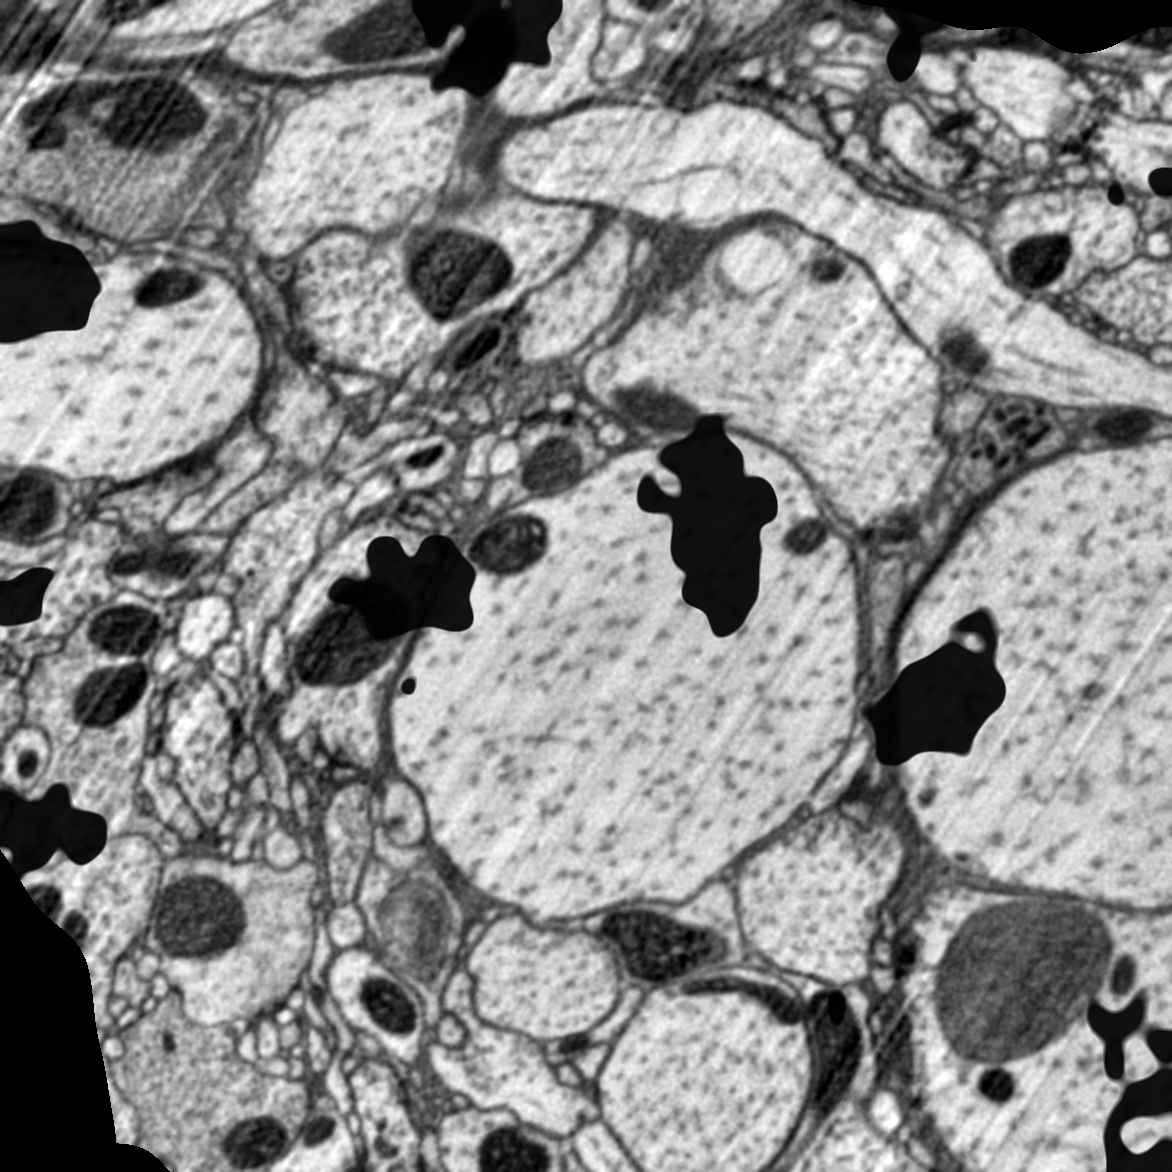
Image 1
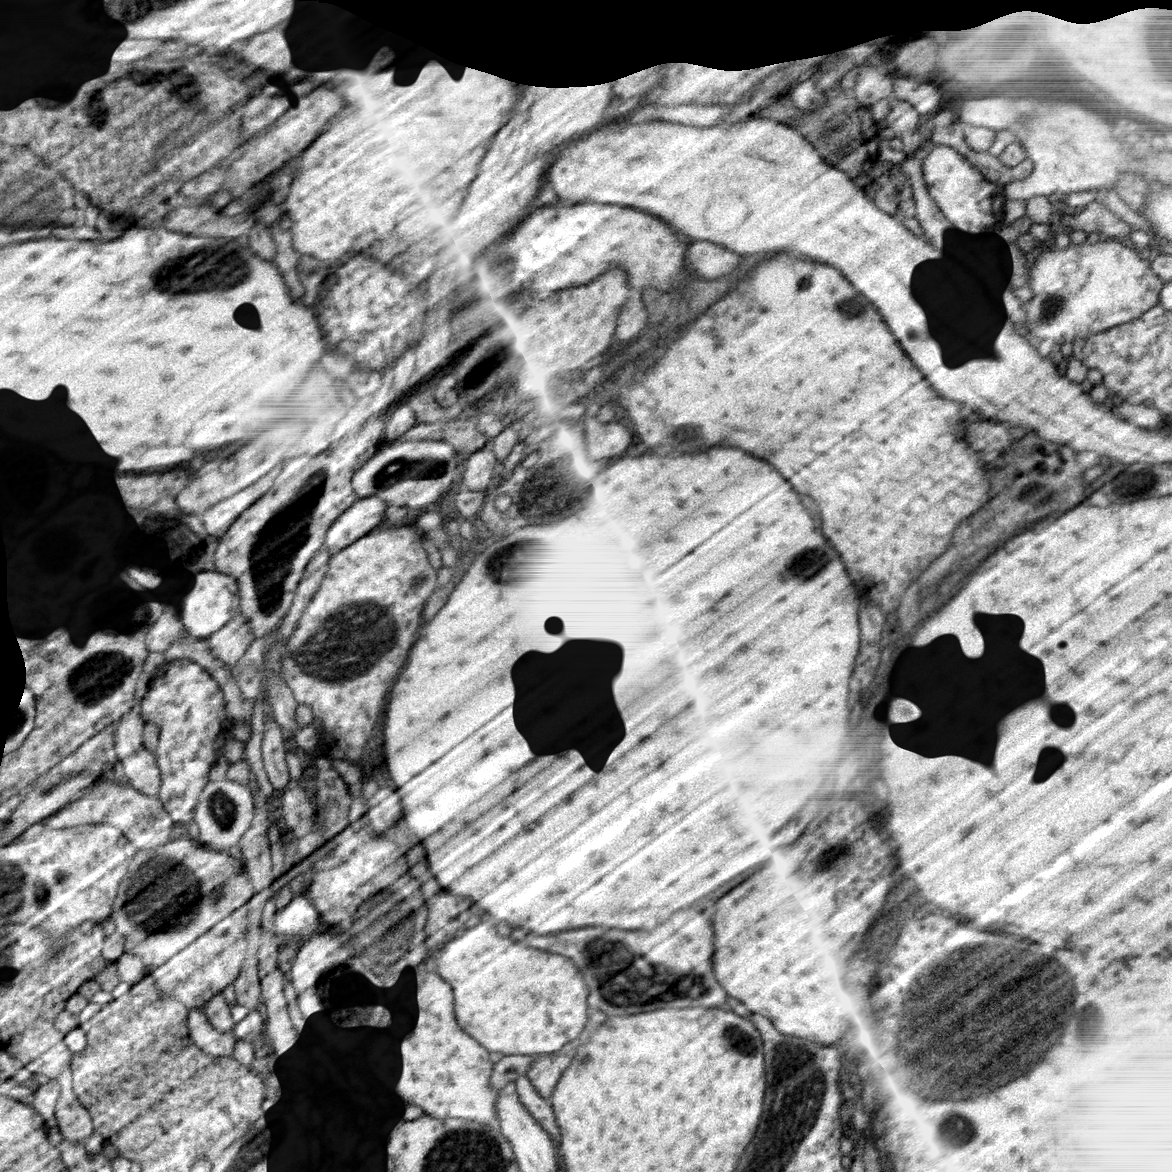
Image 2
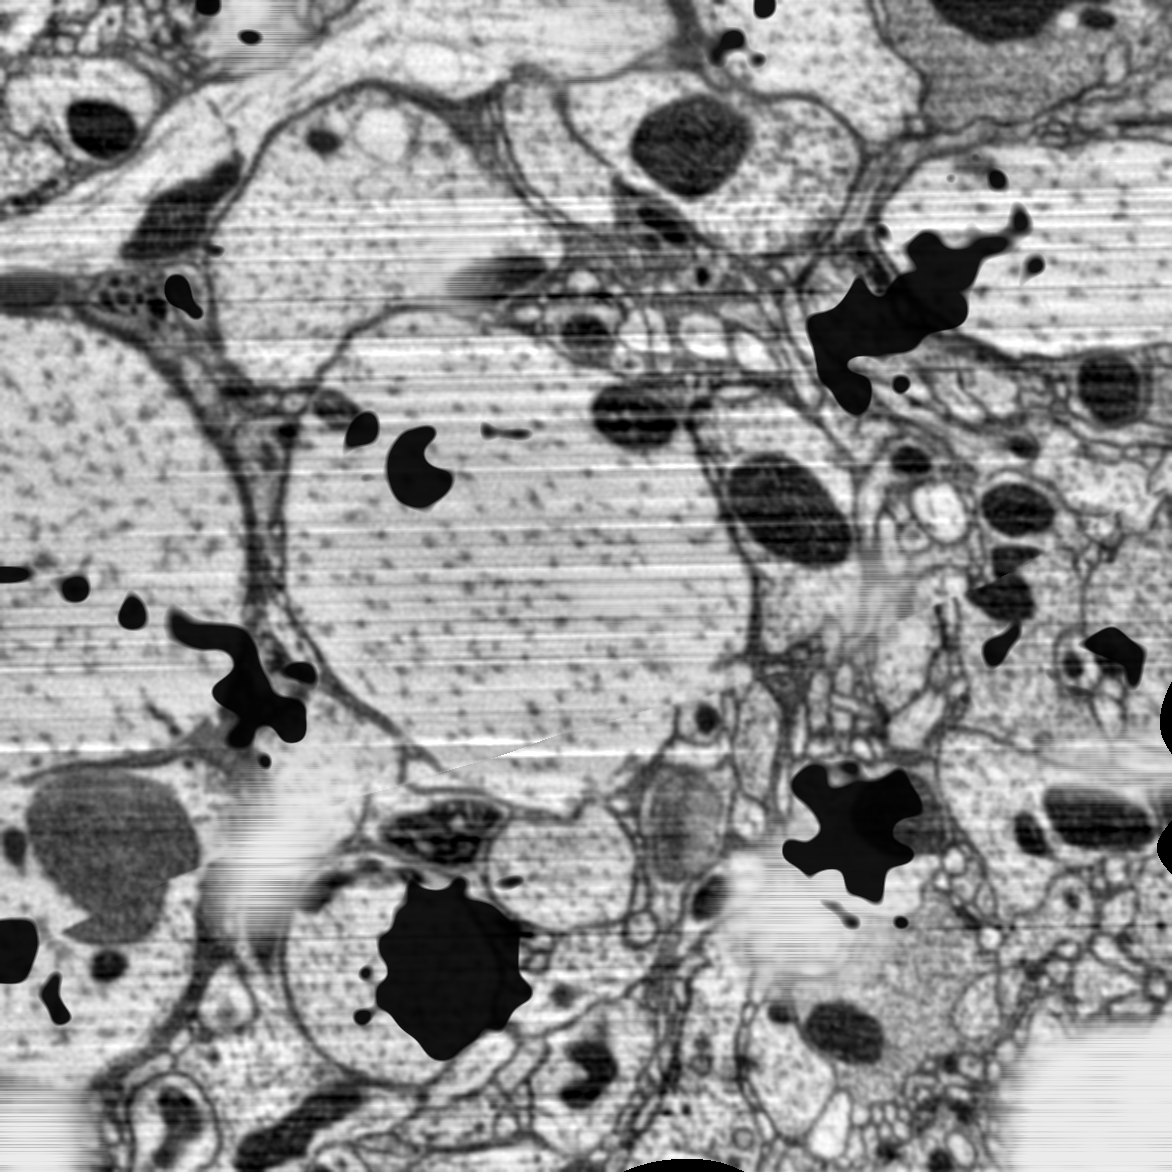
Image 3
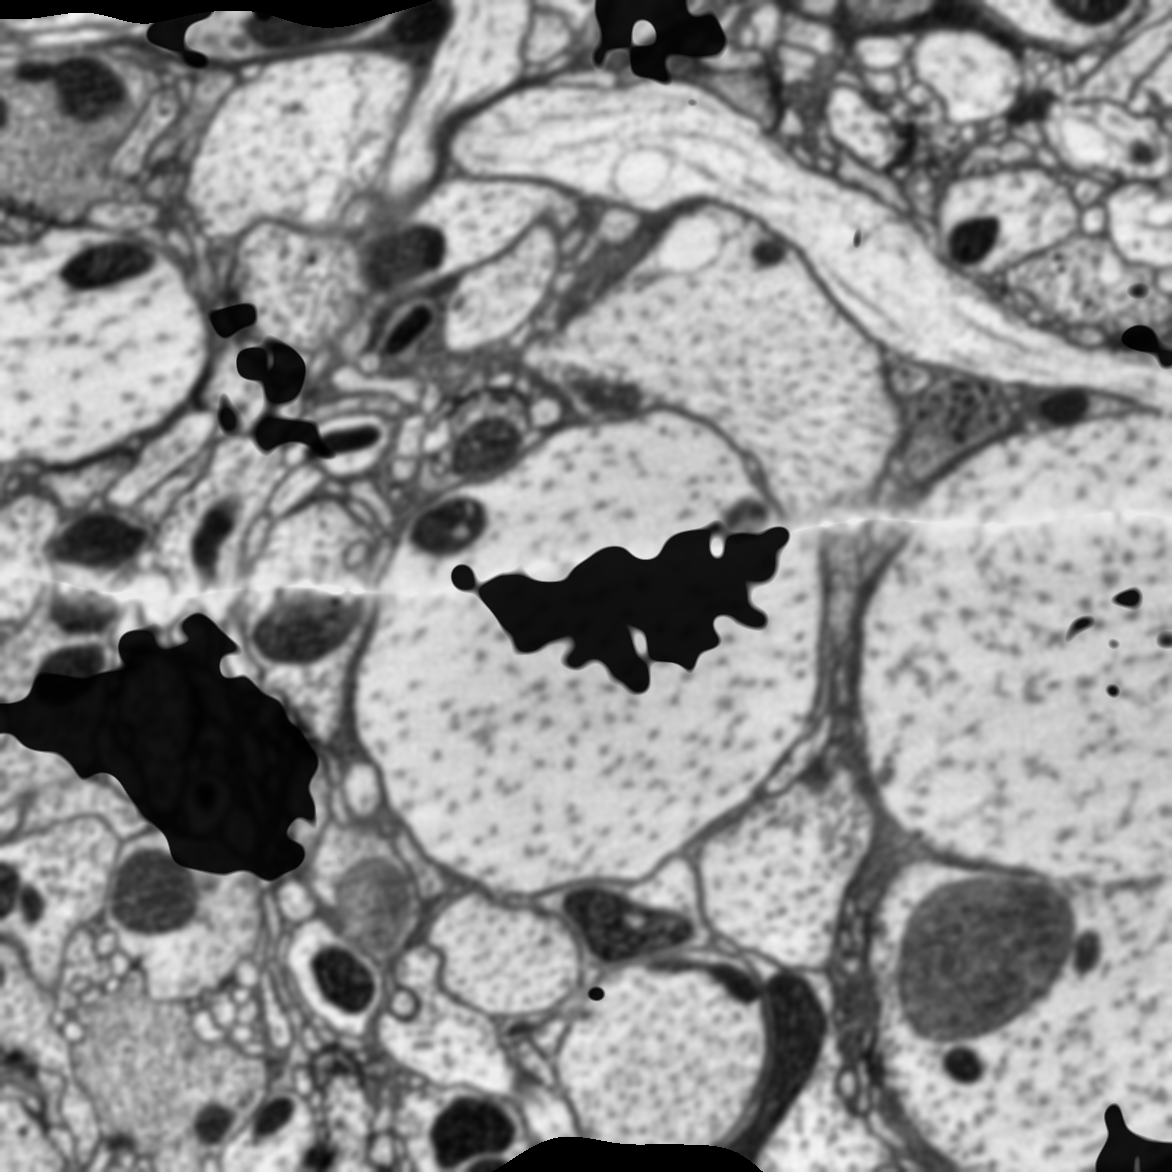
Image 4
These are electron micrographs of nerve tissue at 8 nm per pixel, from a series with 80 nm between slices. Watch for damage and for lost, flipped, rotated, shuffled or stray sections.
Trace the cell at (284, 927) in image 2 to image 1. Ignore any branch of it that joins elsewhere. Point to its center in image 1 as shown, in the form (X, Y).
(346, 927)

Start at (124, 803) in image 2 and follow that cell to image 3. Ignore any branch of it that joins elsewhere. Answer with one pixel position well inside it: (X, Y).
(1014, 591)

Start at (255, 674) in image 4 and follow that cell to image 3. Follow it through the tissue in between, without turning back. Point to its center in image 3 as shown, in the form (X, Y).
(905, 461)

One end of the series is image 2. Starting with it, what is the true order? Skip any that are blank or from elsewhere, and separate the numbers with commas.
2, 4, 1, 3

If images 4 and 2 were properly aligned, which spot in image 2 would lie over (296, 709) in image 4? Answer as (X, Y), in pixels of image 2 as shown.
(321, 732)

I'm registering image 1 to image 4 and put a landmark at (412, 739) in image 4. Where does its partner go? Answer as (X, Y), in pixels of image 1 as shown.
(455, 759)

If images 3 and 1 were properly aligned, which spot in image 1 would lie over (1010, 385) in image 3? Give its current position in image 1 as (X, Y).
(127, 506)

